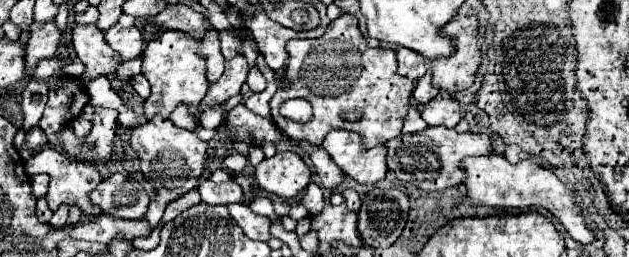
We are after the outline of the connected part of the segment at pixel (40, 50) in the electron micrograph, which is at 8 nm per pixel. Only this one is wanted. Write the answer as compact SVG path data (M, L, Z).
M35 21L31 25L31 37L27 41L27 57L25 57L27 67L35 67L41 59L53 57L57 53L61 35L63 31L55 25L55 21L49 23Z

